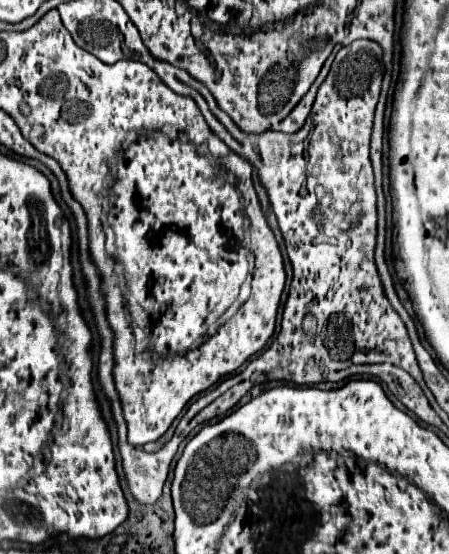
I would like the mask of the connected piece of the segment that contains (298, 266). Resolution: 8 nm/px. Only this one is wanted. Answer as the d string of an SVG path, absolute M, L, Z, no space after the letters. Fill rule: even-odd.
M354 40L352 44L344 46L332 64L332 70L324 84L318 90L316 102L312 106L312 112L296 134L278 134L278 132L264 132L260 136L248 136L240 132L232 120L224 118L224 128L232 134L234 140L238 140L242 146L256 146L260 154L260 164L256 166L256 174L260 184L264 186L268 194L268 202L272 212L276 214L278 228L284 238L286 254L292 264L292 284L290 284L290 294L284 304L284 316L280 324L280 332L270 344L268 350L264 350L256 362L248 366L246 372L231 375L222 381L215 389L209 390L188 408L188 411L179 422L172 439L159 451L150 454L140 448L134 448L126 440L126 422L124 422L124 412L120 402L112 402L112 414L118 424L118 446L122 454L122 466L126 472L128 486L132 494L142 502L142 504L154 504L164 488L164 482L170 472L172 458L176 456L180 443L189 435L187 424L194 418L200 410L212 404L216 398L230 390L232 386L240 384L246 380L256 384L264 382L294 382L298 386L314 386L320 382L327 381L339 383L343 380L336 380L338 372L344 372L346 368L354 364L394 364L402 370L406 370L424 392L428 392L428 386L424 382L422 370L416 362L416 354L412 348L412 342L408 338L408 330L402 322L402 318L392 310L392 304L388 302L384 294L384 286L380 282L376 264L374 264L374 248L376 248L376 190L374 190L374 172L370 164L370 134L372 134L372 124L374 124L374 110L380 98L380 88L382 88L382 78L384 78L384 62L382 62L382 46L378 42L370 40ZM306 314L312 314L318 322L314 338L310 338L304 328L302 320Z

